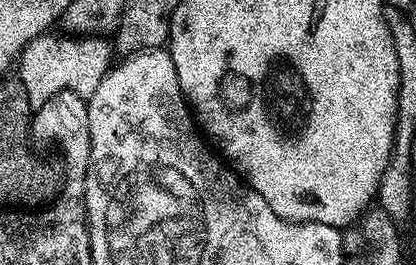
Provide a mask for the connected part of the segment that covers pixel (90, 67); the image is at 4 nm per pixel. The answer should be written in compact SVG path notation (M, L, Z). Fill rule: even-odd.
M44 34L25 46L17 61L17 77L27 91L30 109L36 110L61 91L75 92L86 100L105 78L113 64L113 46L98 35L51 36Z

